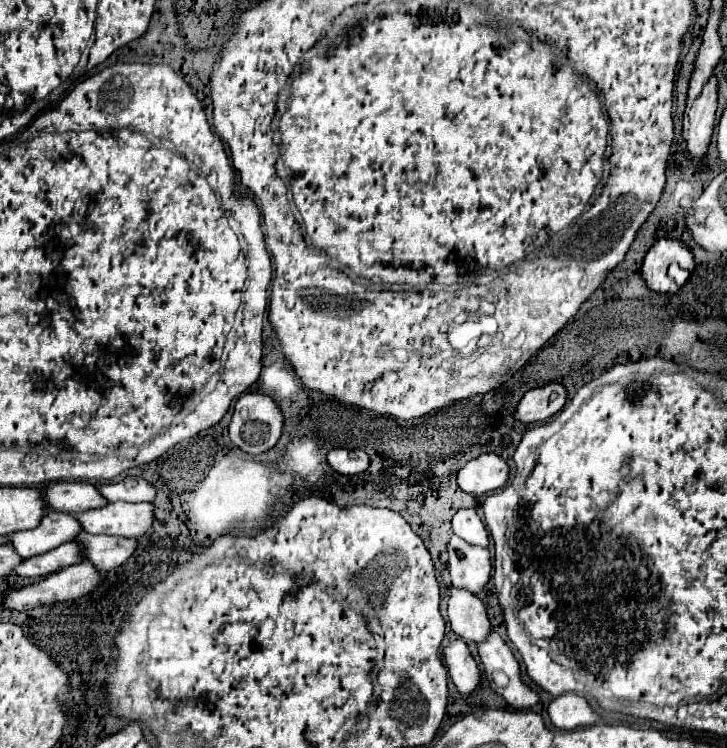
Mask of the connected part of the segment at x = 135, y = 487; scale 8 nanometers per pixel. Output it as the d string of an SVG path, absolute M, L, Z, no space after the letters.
M123 478L121 482L99 486L99 492L109 502L153 502L157 496L155 486L143 478Z

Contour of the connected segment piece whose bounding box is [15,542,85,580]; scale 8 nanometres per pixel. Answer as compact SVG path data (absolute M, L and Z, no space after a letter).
M67 542L67 544L57 546L55 550L49 550L45 554L23 560L15 568L15 574L23 576L23 578L37 580L37 578L45 578L47 574L59 572L59 570L63 570L71 564L77 564L81 560L85 560L85 558L83 558L83 550L79 550L79 544L77 542Z

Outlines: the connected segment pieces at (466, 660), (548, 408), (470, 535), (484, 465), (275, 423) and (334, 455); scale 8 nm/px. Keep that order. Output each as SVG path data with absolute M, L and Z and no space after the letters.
M455 638L447 644L447 648L443 650L443 662L461 694L469 694L479 686L477 662L473 660L467 644L461 638Z
M551 382L541 388L529 390L515 412L515 418L521 422L543 422L557 414L567 402L567 388L563 384Z
M467 508L467 510L459 510L455 516L453 516L453 532L463 538L465 542L471 542L471 544L477 544L477 546L483 546L487 548L489 546L489 536L487 536L487 528L485 524L479 520L477 512L473 508Z
M495 452L481 454L479 458L467 462L463 470L459 470L457 474L459 486L473 496L499 490L507 484L507 480L509 480L509 466Z
M243 394L229 424L229 438L247 454L271 450L283 432L283 414L277 402L267 394Z
M333 448L327 452L329 466L345 476L353 476L365 472L369 466L369 456L363 450L347 450L347 448Z

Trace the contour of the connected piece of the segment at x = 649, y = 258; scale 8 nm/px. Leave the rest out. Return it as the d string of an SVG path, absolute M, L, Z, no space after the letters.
M659 238L647 252L643 260L641 274L647 282L647 286L655 292L677 292L679 286L673 278L669 278L667 268L669 264L677 262L681 268L695 270L695 258L689 246L685 246L681 240L675 238Z

